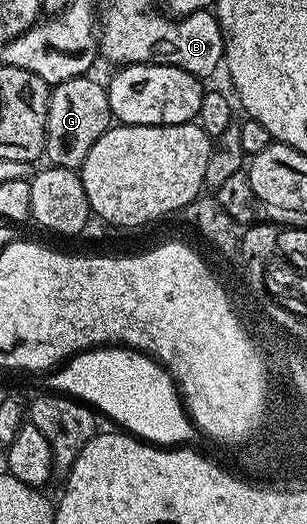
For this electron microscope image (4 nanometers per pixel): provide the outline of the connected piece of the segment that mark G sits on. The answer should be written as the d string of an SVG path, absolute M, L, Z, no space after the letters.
M87 75L68 79L64 83L53 86L50 90L50 102L47 109L47 137L45 160L51 166L60 169L81 170L84 159L88 159L88 151L96 144L96 139L104 135L112 127L112 114L107 86L93 81L93 76Z

